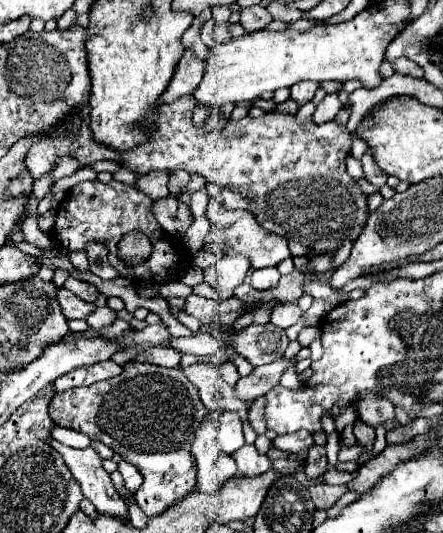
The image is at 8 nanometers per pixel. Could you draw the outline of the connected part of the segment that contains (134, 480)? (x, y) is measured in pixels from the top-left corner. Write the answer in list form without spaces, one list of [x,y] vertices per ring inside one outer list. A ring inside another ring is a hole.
[[[121,461],[117,469],[119,469],[119,473],[123,475],[123,479],[125,479],[125,485],[127,485],[127,489],[135,493],[135,491],[137,491],[139,487],[141,487],[141,483],[143,483],[143,477],[141,477],[139,469],[137,469],[135,465],[131,465],[129,461]]]

